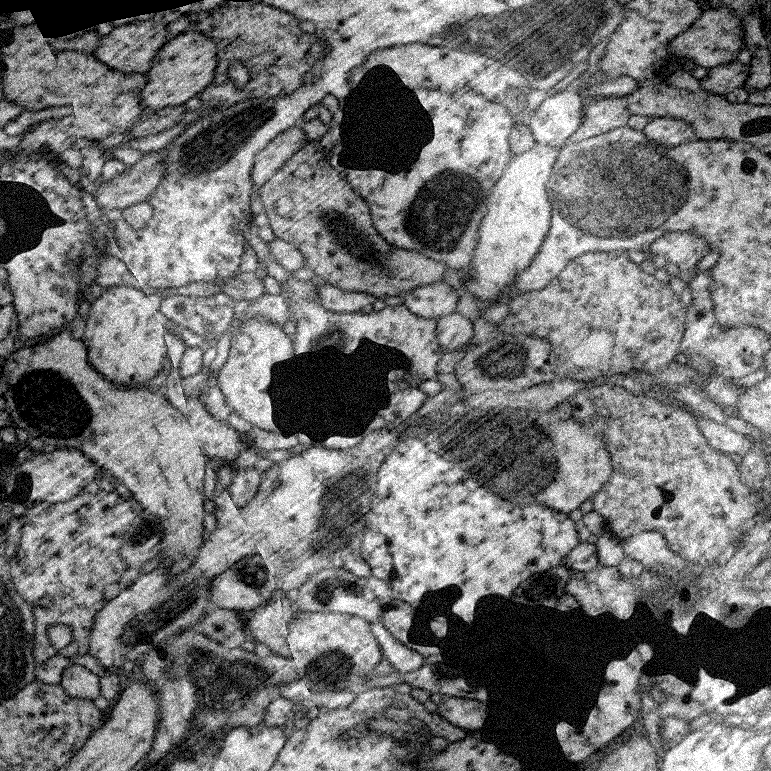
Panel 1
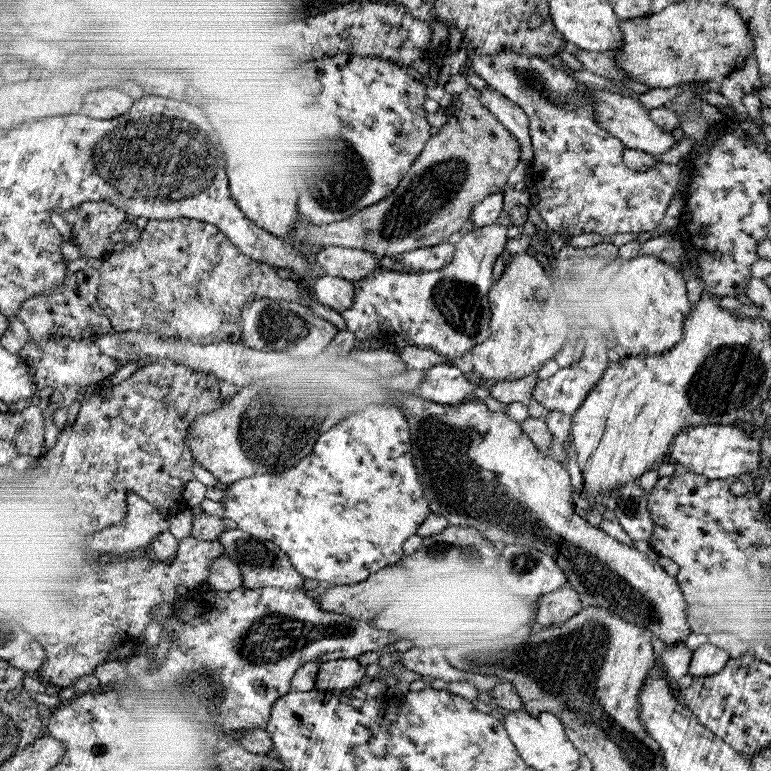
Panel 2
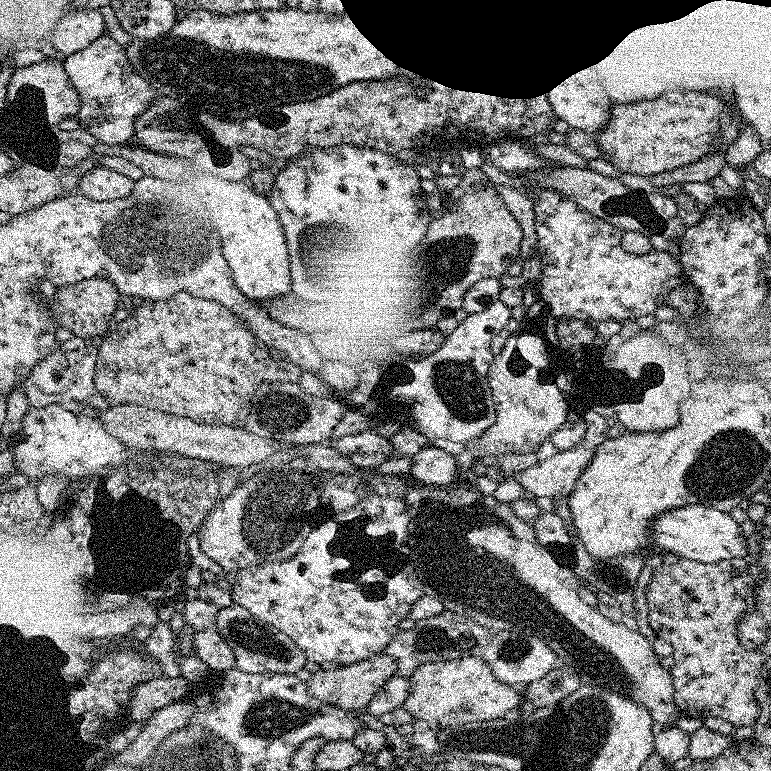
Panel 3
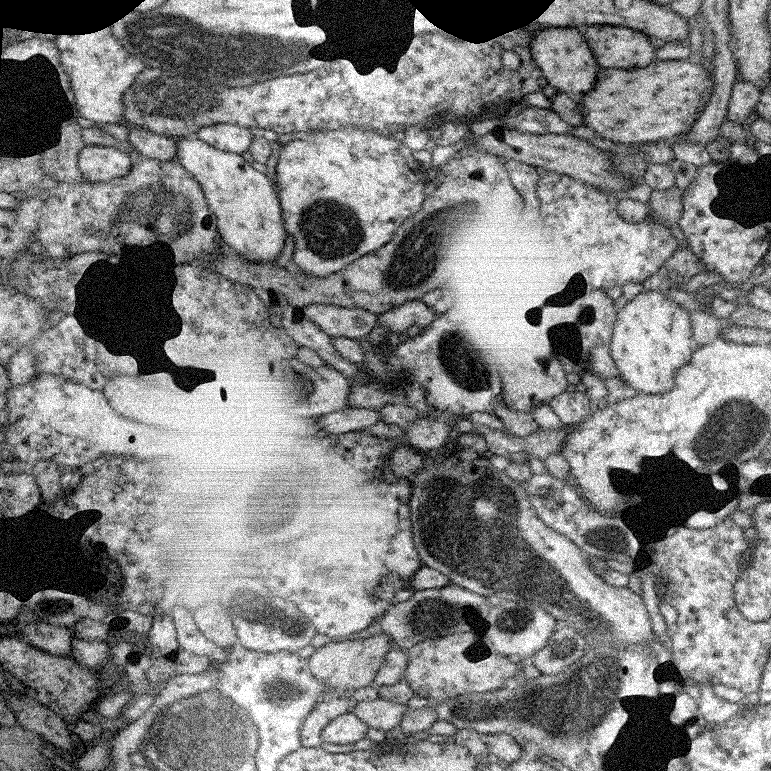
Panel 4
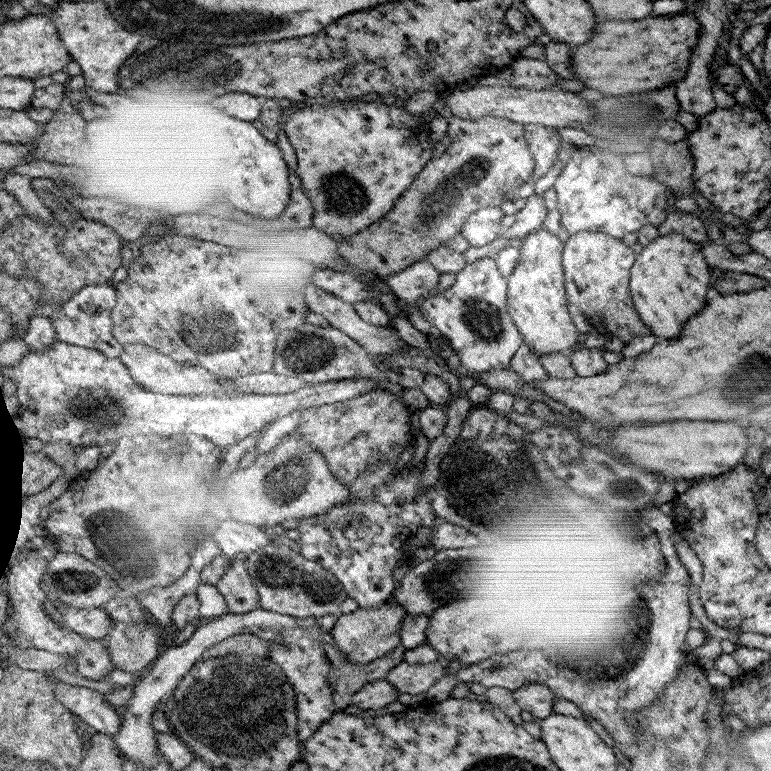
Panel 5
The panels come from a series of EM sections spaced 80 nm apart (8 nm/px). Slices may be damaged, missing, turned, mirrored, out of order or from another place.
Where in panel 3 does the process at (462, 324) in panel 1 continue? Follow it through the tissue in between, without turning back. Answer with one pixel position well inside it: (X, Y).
(340, 377)

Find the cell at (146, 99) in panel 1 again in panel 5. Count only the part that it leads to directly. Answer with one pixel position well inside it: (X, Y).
(567, 16)

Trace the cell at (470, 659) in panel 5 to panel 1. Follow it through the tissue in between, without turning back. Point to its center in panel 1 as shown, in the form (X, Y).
(317, 652)

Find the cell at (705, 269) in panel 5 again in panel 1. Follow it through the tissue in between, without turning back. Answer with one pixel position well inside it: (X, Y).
(125, 334)

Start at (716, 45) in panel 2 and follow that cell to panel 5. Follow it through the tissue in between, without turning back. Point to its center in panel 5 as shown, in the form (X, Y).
(625, 58)

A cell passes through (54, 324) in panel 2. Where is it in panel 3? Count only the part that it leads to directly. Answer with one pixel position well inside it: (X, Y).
(68, 379)

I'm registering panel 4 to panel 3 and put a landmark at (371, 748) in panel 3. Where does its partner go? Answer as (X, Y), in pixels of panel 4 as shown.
(377, 720)

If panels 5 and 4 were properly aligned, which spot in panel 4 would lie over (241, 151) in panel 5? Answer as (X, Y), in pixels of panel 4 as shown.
(233, 183)

